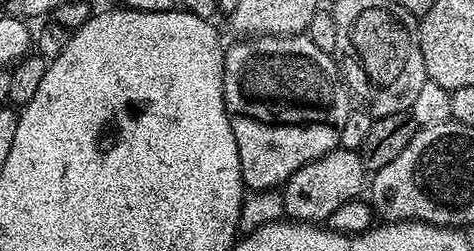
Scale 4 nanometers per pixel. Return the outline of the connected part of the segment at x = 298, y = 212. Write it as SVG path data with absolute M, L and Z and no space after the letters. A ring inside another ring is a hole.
M339 149L329 151L324 157L313 159L308 165L296 169L281 188L284 209L291 220L299 223L321 224L340 205L359 198L368 183L368 172L358 151Z

